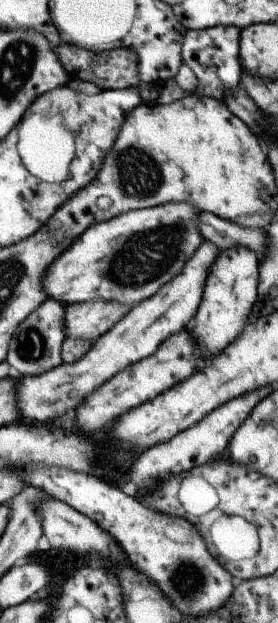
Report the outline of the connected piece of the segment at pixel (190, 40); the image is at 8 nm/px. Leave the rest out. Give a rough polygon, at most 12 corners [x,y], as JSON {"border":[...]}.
{"border":[[188,29],[182,62],[194,93],[222,100],[241,85],[241,29]]}

